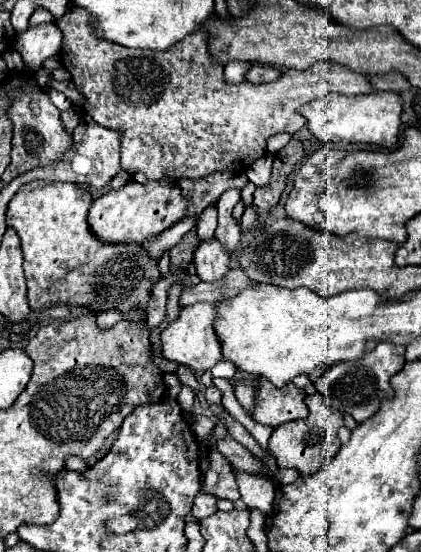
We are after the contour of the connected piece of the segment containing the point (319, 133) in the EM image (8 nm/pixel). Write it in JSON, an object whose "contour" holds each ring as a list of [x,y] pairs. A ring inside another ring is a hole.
{"contour":[[[373,90],[369,94],[329,94],[325,98],[317,98],[299,110],[309,120],[309,130],[323,142],[367,142],[385,148],[395,148],[399,140],[401,126],[401,98],[397,94],[389,94],[389,90],[379,92]]]}

